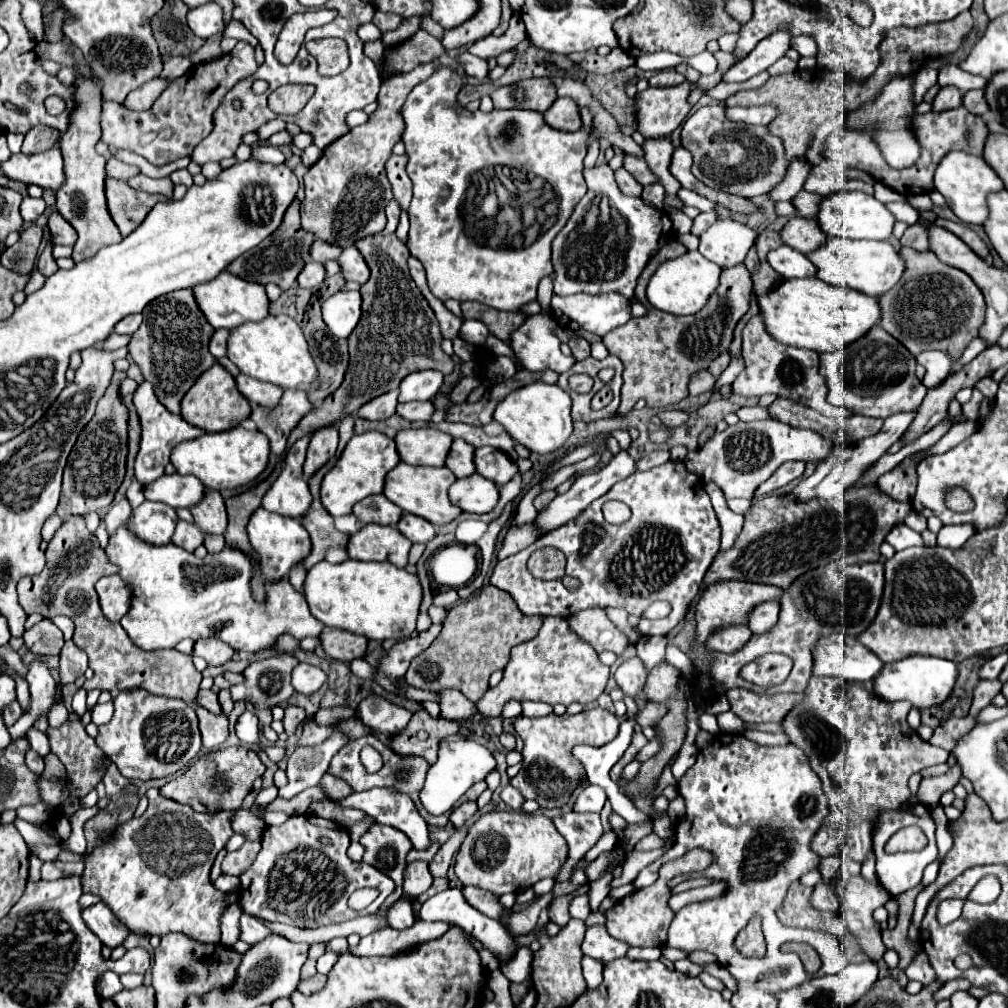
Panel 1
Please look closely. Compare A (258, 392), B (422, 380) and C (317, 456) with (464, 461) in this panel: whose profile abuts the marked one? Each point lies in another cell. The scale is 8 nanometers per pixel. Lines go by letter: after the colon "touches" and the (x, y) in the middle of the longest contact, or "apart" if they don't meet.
A: apart
B: apart
C: apart

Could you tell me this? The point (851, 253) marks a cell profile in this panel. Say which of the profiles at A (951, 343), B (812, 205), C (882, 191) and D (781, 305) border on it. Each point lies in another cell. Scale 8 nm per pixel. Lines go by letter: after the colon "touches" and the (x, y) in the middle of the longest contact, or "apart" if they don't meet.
A: touches (901, 275)
B: apart
C: apart
D: touches (846, 286)

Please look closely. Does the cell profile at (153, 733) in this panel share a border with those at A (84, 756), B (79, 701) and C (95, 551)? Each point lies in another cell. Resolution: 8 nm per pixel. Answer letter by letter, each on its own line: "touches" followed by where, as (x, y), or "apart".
A: touches (99, 748)
B: apart
C: touches (172, 697)

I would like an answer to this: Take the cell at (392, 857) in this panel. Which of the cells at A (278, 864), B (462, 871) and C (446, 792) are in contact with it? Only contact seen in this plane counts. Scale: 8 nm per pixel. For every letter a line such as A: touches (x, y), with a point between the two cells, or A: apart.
A: touches (378, 869)
B: apart
C: apart

